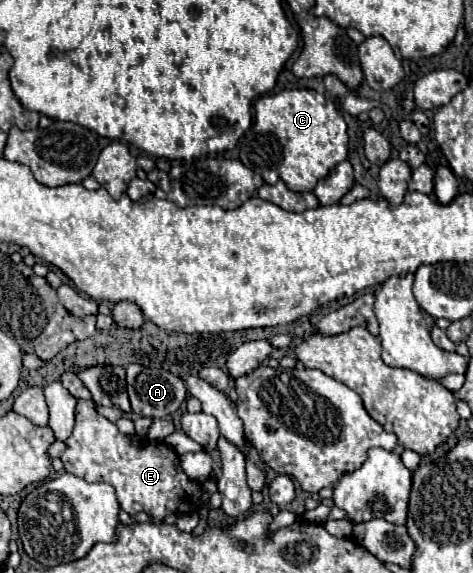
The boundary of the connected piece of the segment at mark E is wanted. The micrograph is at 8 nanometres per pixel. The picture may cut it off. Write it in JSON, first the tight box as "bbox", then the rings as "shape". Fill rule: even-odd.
{"bbox":[62,400,202,524],"shape":[[[78,400],[76,426],[72,436],[66,440],[62,462],[66,472],[80,476],[86,482],[106,482],[114,486],[122,510],[130,516],[144,510],[152,514],[158,524],[174,512],[186,514],[200,508],[202,486],[184,476],[178,454],[164,442],[144,442],[144,446],[128,444],[128,438],[118,430],[118,426],[96,410],[94,400]]]}

